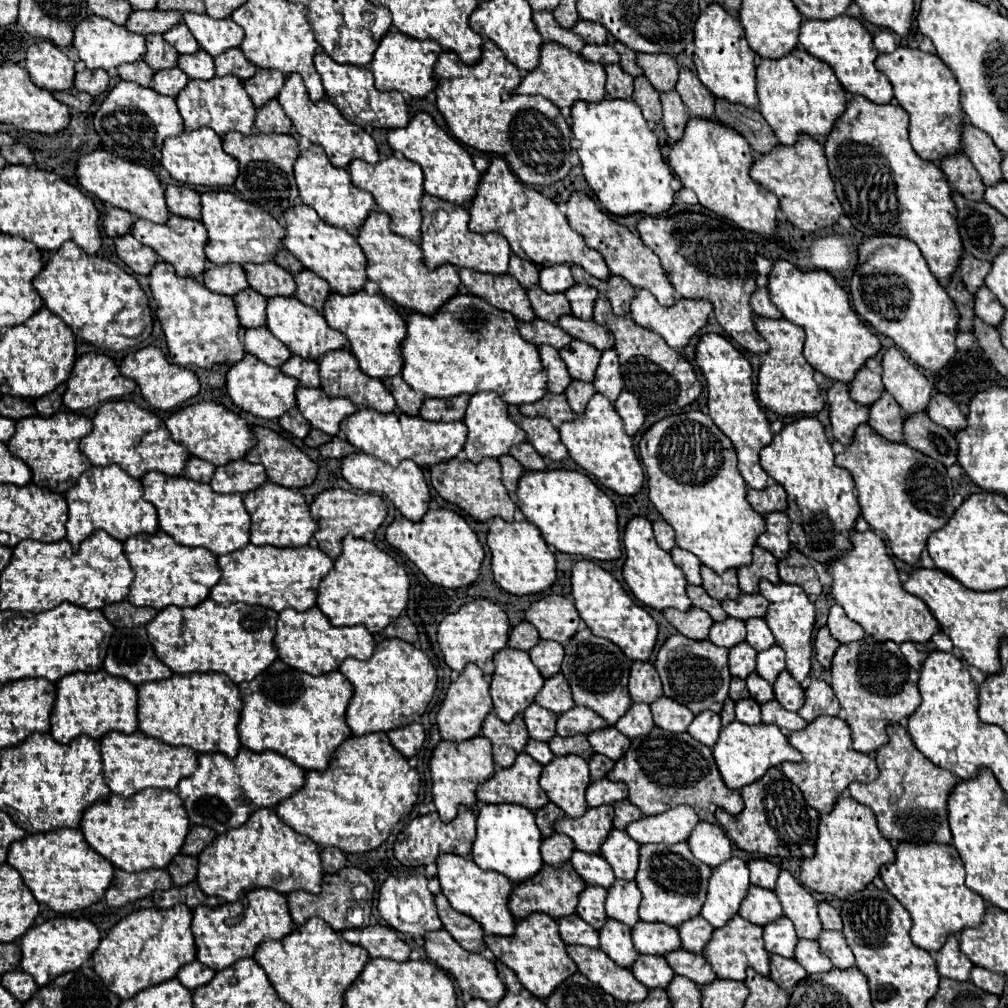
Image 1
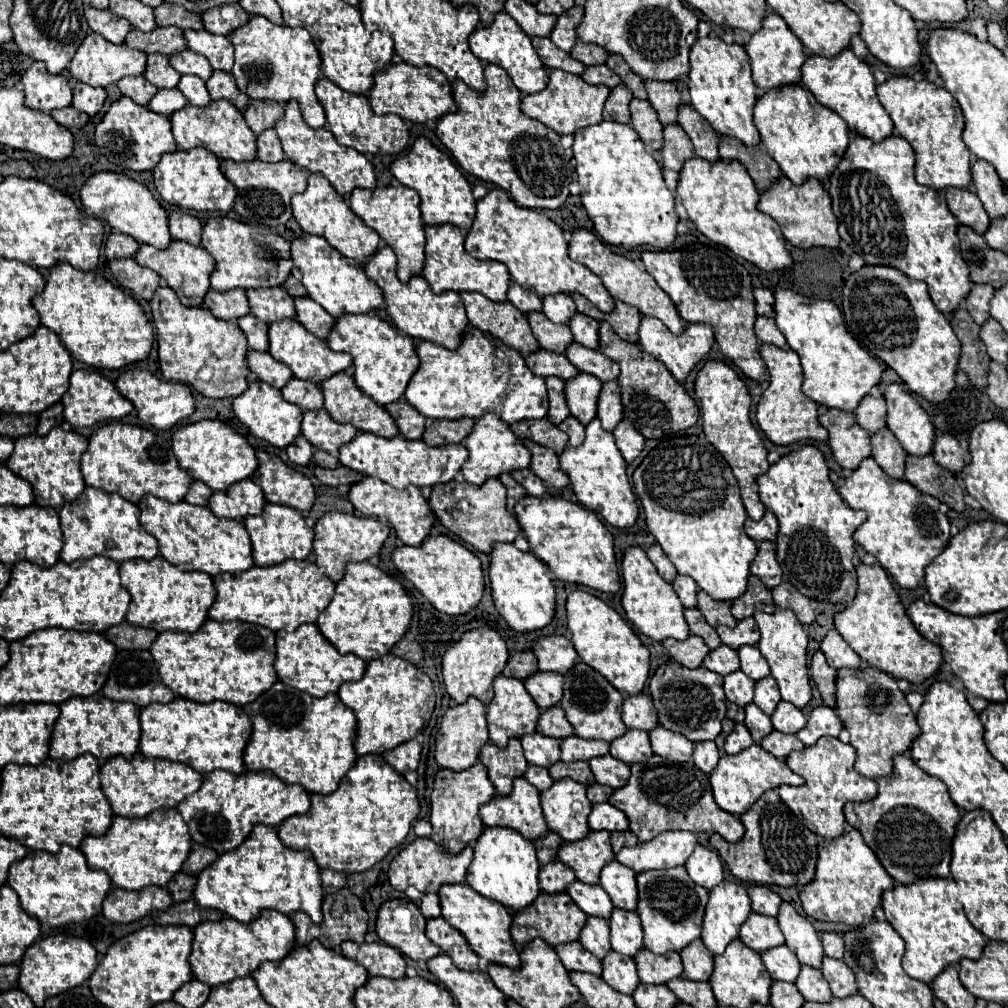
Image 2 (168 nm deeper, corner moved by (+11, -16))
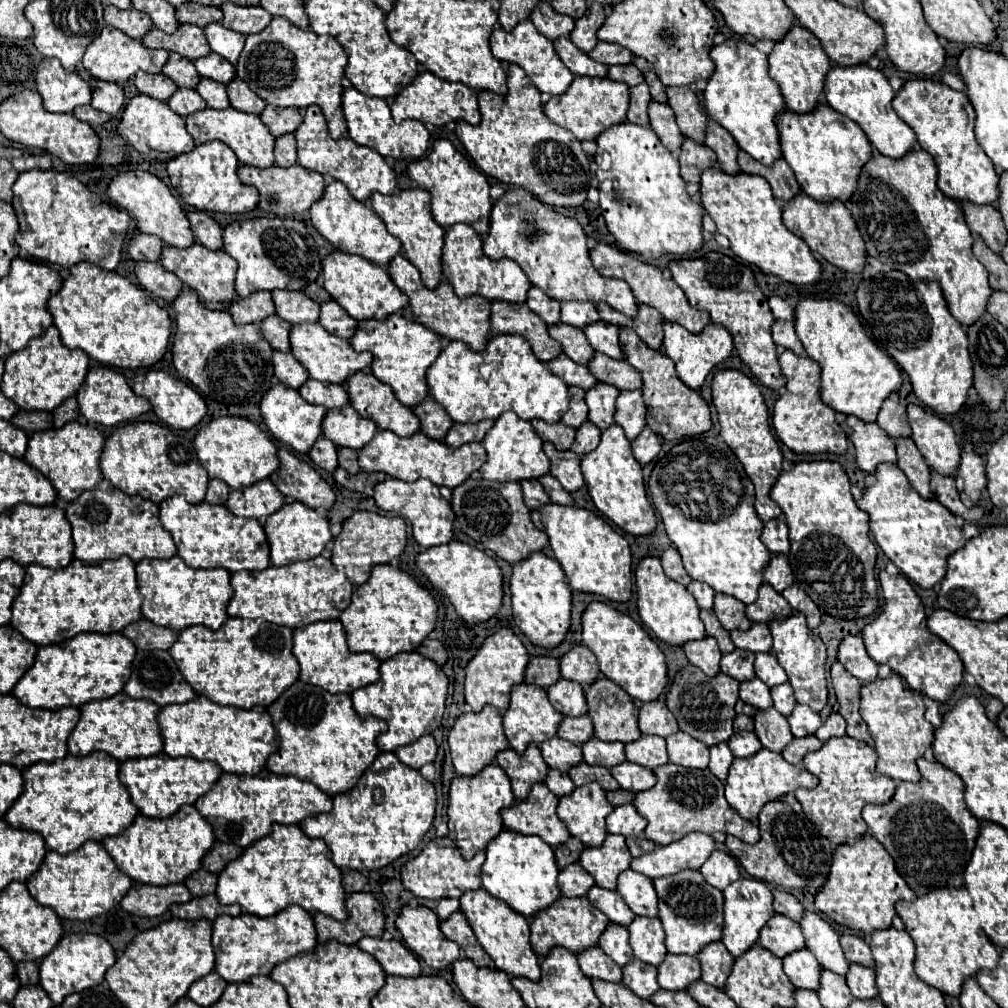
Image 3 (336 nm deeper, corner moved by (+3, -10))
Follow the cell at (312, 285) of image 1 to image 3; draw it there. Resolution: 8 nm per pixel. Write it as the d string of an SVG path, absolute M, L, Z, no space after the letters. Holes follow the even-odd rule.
M324 302L320 308L320 324L340 338L352 338L358 320L354 320L348 312L342 310L338 302Z

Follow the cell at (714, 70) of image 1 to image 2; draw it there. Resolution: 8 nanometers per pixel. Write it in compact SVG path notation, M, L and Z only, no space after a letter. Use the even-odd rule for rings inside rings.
M698 38L690 52L690 98L698 114L702 114L710 126L726 136L742 140L746 146L760 142L758 130L752 122L752 108L758 98L758 88L752 82L750 60L740 44L726 44L720 38Z

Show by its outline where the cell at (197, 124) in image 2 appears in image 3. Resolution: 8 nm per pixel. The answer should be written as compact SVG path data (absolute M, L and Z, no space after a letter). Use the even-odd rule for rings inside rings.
M206 108L206 110L200 110L200 112L186 118L186 130L194 138L196 144L204 144L204 142L212 142L212 140L220 140L220 142L228 144L234 150L234 154L238 156L240 164L256 166L256 168L274 166L276 138L270 134L270 130L262 124L262 120L256 114L238 112L234 108L226 108L226 110Z

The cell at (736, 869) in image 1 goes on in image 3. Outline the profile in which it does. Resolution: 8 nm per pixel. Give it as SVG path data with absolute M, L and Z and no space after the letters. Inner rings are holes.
M742 878L724 890L724 898L726 898L724 900L724 922L726 924L724 924L722 942L728 948L728 952L734 958L738 958L740 954L750 950L758 942L760 930L766 926L768 918L772 918L772 914L776 914L776 910L772 906L774 896L772 896L772 890L768 884L752 880L752 878Z

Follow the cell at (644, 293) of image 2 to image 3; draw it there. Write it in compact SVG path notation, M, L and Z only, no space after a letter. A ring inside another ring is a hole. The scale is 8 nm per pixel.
M598 244L592 252L590 252L590 258L592 258L592 264L594 268L602 274L602 276L608 276L608 278L620 278L624 282L630 284L636 300L640 304L648 304L656 310L660 310L660 314L664 316L664 320L668 322L676 322L684 328L688 328L688 332L692 334L700 334L704 330L704 326L710 322L710 314L706 310L696 310L688 304L686 296L682 294L682 288L674 282L674 280L668 280L664 278L662 270L654 268L652 264L646 264L642 262L640 258L636 258L634 254L628 254L628 252L622 252L614 246L608 246L608 244Z

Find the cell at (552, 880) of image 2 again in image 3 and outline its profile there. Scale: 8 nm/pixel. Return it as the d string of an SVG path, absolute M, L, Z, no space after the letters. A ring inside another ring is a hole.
M576 862L566 866L558 876L558 886L564 896L580 898L586 896L588 890L594 886L594 878Z

